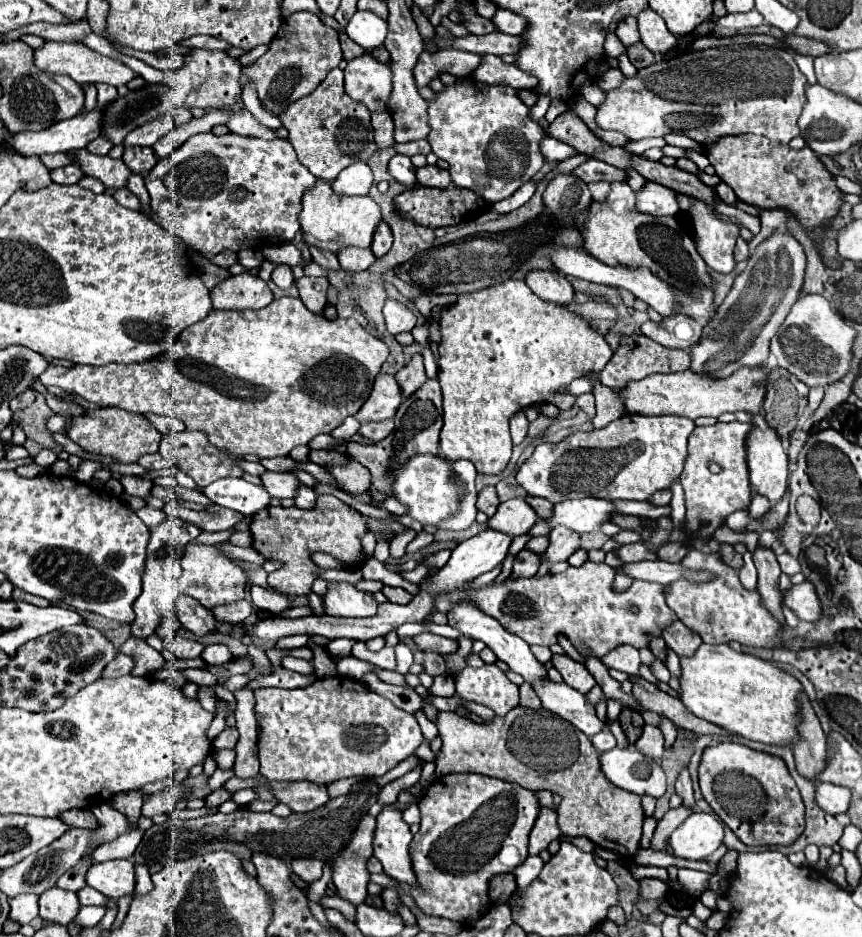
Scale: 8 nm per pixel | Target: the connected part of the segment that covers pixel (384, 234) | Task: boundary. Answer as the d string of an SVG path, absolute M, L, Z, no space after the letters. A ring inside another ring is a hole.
M380 221L380 225L376 227L374 241L372 241L370 249L372 249L372 253L376 257L382 257L382 255L386 255L390 251L390 247L392 247L392 233L390 233L388 225L384 221Z

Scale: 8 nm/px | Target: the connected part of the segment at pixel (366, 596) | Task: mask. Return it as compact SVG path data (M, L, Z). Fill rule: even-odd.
M330 583L324 603L328 603L328 615L334 617L372 617L378 607L370 593L362 593L350 583Z

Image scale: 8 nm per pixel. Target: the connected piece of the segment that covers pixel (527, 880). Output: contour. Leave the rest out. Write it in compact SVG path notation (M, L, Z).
M528 857L526 861L524 861L524 865L518 865L518 869L516 869L516 883L519 889L525 889L538 877L538 873L540 873L540 869L542 869L542 865L544 865L544 861L540 859L540 857Z

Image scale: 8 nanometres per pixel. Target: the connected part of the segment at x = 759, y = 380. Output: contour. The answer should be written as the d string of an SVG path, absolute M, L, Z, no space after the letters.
M738 369L732 377L712 381L710 377L700 377L692 371L668 373L668 375L648 375L642 381L630 381L624 389L616 391L624 401L628 413L636 415L678 415L688 419L698 417L718 417L722 413L760 413L764 401L764 377L766 369Z

